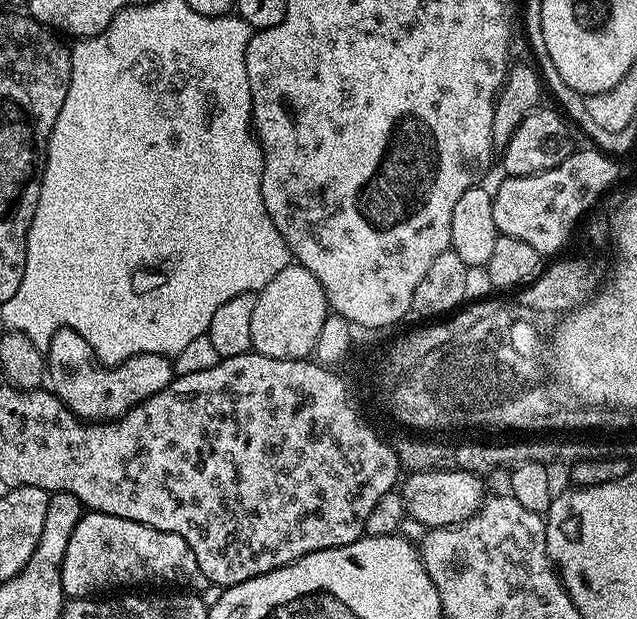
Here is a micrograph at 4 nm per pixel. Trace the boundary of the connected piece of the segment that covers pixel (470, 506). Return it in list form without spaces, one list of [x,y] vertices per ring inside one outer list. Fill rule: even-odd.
[[[410,472],[403,477],[399,494],[404,500],[404,511],[409,521],[417,520],[425,524],[425,529],[449,528],[452,524],[461,524],[483,506],[486,499],[485,481],[469,472]]]

